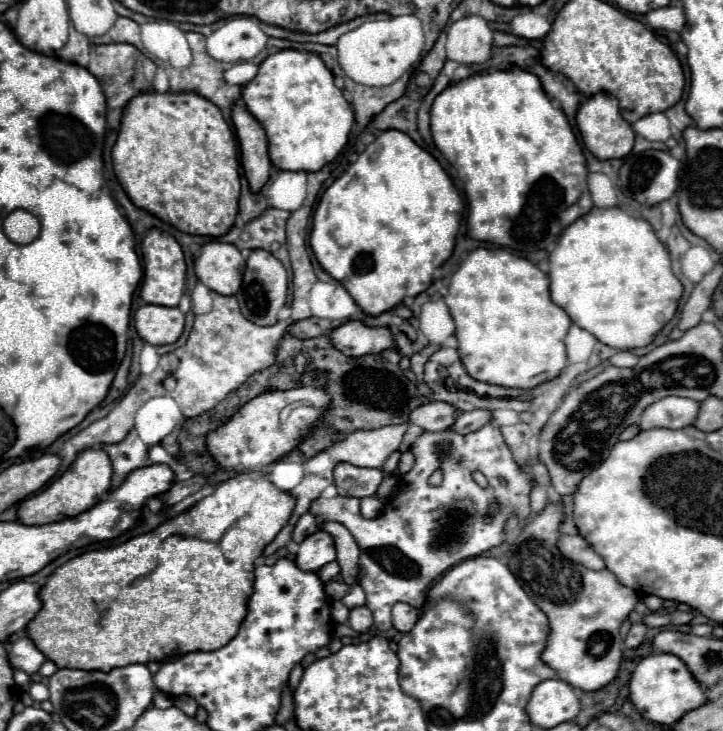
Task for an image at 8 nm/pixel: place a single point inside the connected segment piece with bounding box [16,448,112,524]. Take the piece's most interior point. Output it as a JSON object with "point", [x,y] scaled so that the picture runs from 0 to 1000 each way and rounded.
{"point":[118,661]}

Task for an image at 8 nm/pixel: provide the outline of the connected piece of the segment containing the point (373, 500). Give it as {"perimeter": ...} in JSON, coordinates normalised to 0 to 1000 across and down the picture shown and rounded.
{"perimeter":[[[520,679],[503,681],[501,689],[498,689],[498,698],[501,698],[501,706],[503,706],[503,709],[517,709],[517,706],[523,706],[526,698],[528,698],[528,684],[520,681]]]}

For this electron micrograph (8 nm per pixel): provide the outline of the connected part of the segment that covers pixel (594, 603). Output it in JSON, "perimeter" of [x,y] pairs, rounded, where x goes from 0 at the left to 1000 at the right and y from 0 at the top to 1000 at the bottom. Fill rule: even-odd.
{"perimeter":[[[755,689],[755,695],[744,703],[736,706],[733,714],[728,714],[719,725],[719,731],[714,733],[714,739],[708,741],[708,750],[703,755],[703,777],[708,780],[708,785],[714,788],[714,793],[722,799],[722,804],[728,807],[728,813],[744,826],[744,832],[758,843],[761,848],[761,870],[758,870],[758,881],[755,889],[750,892],[750,903],[766,914],[772,919],[772,927],[777,927],[780,933],[786,933],[794,941],[819,947],[819,944],[830,944],[833,938],[844,936],[852,922],[855,922],[855,911],[860,903],[860,873],[858,873],[858,854],[860,848],[877,834],[880,824],[882,824],[882,813],[858,799],[852,793],[852,788],[846,782],[841,782],[838,777],[830,782],[813,780],[805,772],[797,772],[786,763],[780,763],[777,758],[769,755],[772,747],[772,736],[775,736],[775,717],[780,711],[780,689]]]}

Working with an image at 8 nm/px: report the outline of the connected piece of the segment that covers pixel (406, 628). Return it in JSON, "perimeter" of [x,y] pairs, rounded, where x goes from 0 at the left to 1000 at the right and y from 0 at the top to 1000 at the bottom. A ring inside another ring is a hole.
{"perimeter":[[[550,824],[545,832],[542,832],[542,854],[548,862],[553,862],[556,867],[559,865],[567,865],[575,854],[581,843],[581,834],[570,832],[567,826],[559,826],[559,824]]]}

